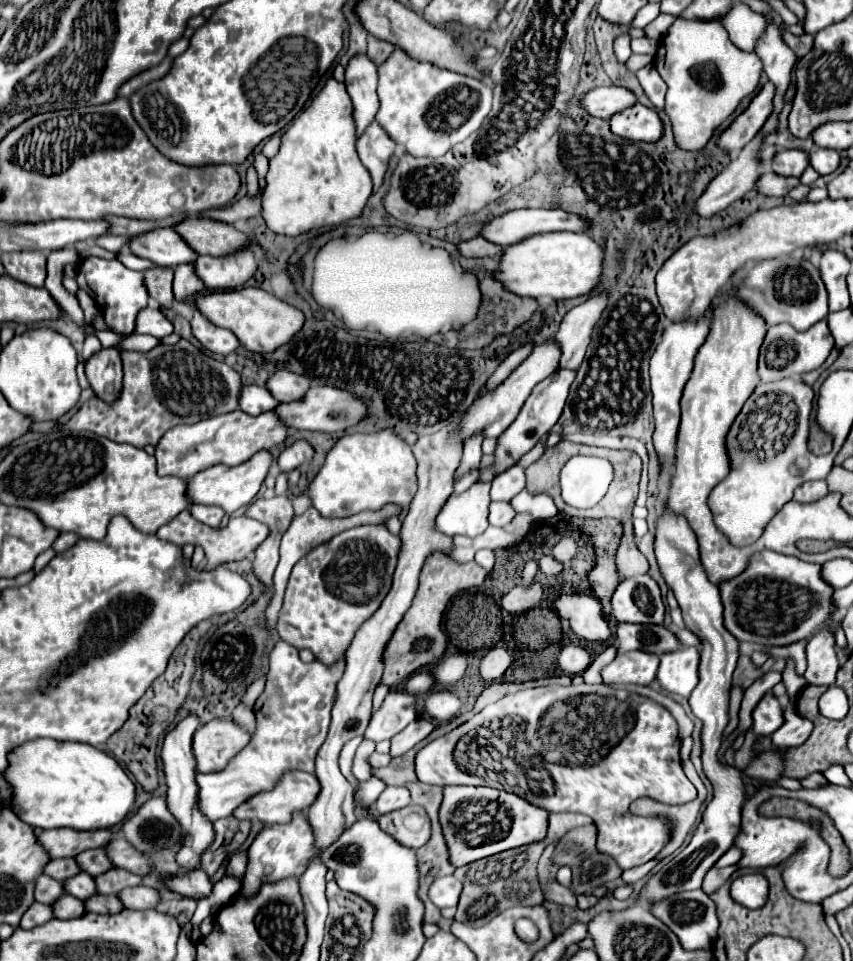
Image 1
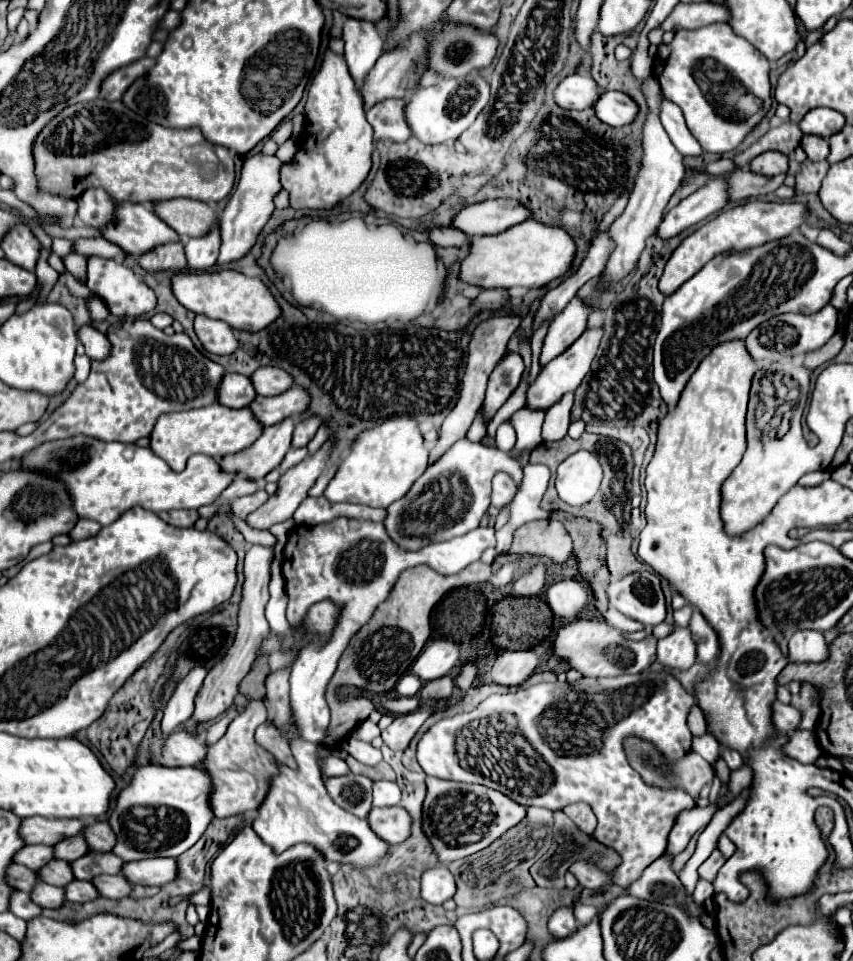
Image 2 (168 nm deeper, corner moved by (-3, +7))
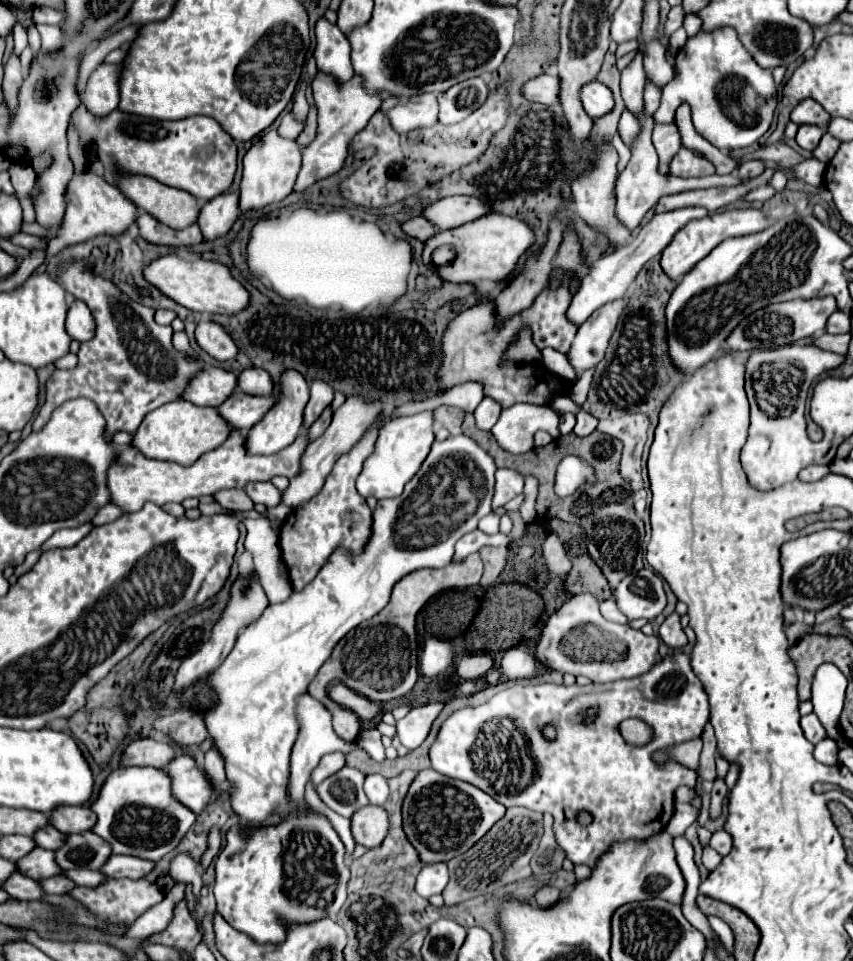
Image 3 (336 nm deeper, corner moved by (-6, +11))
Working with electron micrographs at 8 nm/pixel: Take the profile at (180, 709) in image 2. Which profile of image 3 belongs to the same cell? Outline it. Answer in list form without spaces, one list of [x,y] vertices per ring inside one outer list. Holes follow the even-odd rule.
[[[250,572],[246,578],[238,576],[232,586],[230,586],[230,600],[222,612],[222,616],[218,618],[218,622],[214,624],[212,628],[212,634],[208,638],[208,642],[204,642],[194,656],[186,658],[176,674],[176,684],[174,684],[174,690],[182,690],[182,688],[188,688],[190,684],[196,684],[202,676],[206,676],[208,672],[212,672],[214,668],[218,668],[218,664],[222,664],[222,660],[228,656],[230,648],[234,646],[238,634],[240,634],[240,628],[246,628],[248,624],[252,624],[254,620],[258,620],[258,616],[266,610],[268,606],[268,598],[266,598],[266,592],[256,576],[256,572]]]

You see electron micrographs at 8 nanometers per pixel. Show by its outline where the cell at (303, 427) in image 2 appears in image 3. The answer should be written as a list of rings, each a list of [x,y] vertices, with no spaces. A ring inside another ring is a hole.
[[[312,380],[310,382],[310,402],[304,410],[304,426],[302,428],[310,428],[312,422],[320,416],[320,412],[332,402],[334,390],[330,388],[330,384],[326,384],[326,380]]]

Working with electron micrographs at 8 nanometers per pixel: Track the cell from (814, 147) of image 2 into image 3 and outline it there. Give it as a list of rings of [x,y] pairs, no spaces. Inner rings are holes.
[[[802,124],[798,126],[798,134],[796,134],[796,142],[800,148],[804,150],[814,150],[822,138],[822,128],[820,126],[812,126],[812,124]]]

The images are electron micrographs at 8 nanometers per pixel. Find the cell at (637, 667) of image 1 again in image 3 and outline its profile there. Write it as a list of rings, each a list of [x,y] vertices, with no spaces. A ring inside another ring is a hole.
[[[588,594],[570,596],[544,624],[534,656],[550,670],[588,676],[592,682],[614,682],[636,678],[652,668],[658,654],[658,638],[646,636],[640,630],[606,620],[598,610],[598,600]]]

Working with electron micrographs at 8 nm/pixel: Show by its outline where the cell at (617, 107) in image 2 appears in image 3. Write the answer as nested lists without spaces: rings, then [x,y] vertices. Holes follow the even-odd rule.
[[[592,80],[580,88],[580,102],[590,118],[600,118],[614,108],[612,92],[598,80]]]

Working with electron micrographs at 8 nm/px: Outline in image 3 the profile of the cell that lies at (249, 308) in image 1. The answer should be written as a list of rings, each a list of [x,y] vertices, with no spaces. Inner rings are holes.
[[[166,254],[156,260],[152,260],[142,270],[144,280],[152,286],[156,286],[164,296],[174,300],[176,304],[194,310],[194,312],[206,312],[206,314],[234,314],[246,308],[246,300],[250,300],[244,286],[232,278],[230,270],[214,260],[186,260],[178,254]]]

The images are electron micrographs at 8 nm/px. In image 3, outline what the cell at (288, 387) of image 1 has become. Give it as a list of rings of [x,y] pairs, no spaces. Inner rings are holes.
[[[246,368],[238,374],[238,388],[250,396],[272,396],[274,386],[268,372],[262,368]]]

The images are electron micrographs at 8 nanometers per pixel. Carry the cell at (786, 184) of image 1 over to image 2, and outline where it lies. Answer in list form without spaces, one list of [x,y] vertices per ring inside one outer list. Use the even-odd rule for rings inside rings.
[[[739,170],[731,176],[731,200],[747,200],[773,194],[785,180],[785,174],[763,176],[749,170]]]

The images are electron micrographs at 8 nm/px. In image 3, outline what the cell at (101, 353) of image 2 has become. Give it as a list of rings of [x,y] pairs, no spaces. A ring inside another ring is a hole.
[[[72,300],[66,318],[66,332],[72,340],[78,342],[86,342],[90,340],[90,336],[94,336],[94,318],[90,308],[86,308],[82,300]]]

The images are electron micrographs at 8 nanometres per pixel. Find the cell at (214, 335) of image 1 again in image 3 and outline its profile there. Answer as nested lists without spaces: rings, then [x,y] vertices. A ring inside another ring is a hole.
[[[208,318],[198,322],[196,342],[204,352],[208,352],[214,360],[220,360],[220,362],[232,360],[238,354],[238,348],[234,344],[234,340],[230,340],[230,336],[226,336],[226,330]]]

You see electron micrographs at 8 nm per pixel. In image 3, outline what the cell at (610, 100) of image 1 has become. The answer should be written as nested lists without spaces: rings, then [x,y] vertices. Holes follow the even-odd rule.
[[[540,74],[528,80],[522,86],[522,96],[530,102],[538,104],[556,104],[558,102],[558,76],[554,74]]]

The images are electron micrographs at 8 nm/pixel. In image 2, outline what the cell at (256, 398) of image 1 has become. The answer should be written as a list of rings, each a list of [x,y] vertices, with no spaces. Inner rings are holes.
[[[225,374],[223,384],[219,388],[219,404],[229,408],[245,408],[257,398],[255,386],[251,378],[241,374]]]

